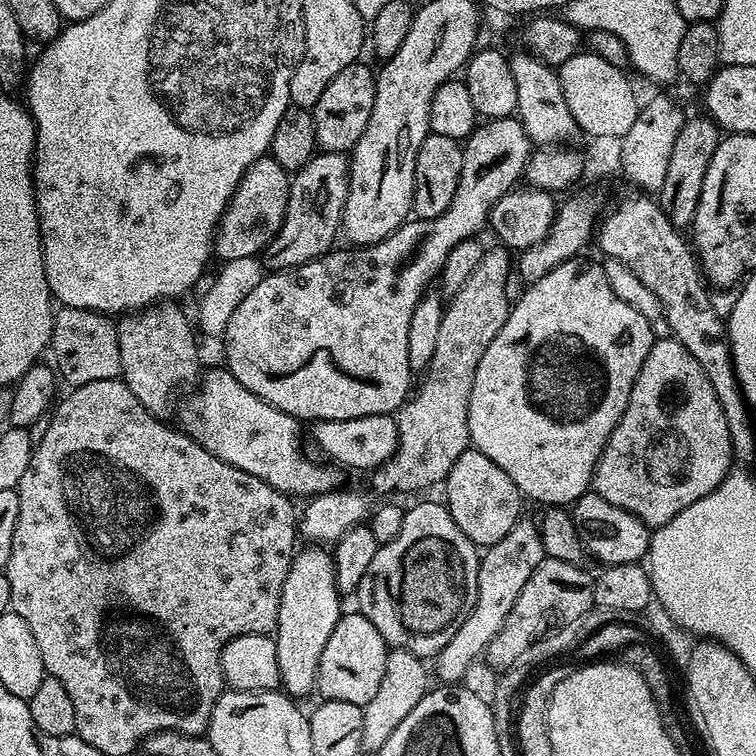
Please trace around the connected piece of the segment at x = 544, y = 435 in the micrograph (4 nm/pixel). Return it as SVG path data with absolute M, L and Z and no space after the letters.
M577 258L562 262L550 274L531 281L528 288L520 296L520 301L511 305L506 322L502 330L486 346L486 354L482 354L482 362L478 362L478 370L474 370L474 386L470 390L470 406L468 407L468 438L471 447L477 448L490 462L502 466L506 474L510 474L510 482L518 486L521 497L533 500L539 506L571 506L578 498L582 498L585 492L592 488L592 475L596 473L596 464L600 460L602 450L608 444L610 434L614 426L622 418L622 414L628 405L630 390L638 378L638 370L642 362L646 362L646 354L650 354L654 343L652 336L653 321L647 320L634 306L622 302L618 294L610 286L610 282L604 273L604 264L595 264L592 260Z

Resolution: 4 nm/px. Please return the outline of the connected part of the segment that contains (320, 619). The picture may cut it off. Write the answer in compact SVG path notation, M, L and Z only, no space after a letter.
M324 546L304 547L292 557L292 565L282 586L274 629L280 683L283 691L293 698L301 698L316 688L320 655L322 650L326 650L326 642L330 634L334 634L334 626L342 615L342 593L336 589L331 551Z

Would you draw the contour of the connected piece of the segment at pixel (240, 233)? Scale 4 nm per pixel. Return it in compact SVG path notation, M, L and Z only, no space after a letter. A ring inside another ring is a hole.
M265 154L261 160L254 162L238 182L232 200L216 229L214 252L221 261L238 258L259 257L269 242L278 234L284 221L288 205L288 185L290 173L278 166L271 154Z

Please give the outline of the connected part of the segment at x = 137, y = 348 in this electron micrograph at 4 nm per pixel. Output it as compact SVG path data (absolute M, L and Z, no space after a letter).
M176 302L153 304L125 315L116 324L120 376L124 384L130 386L134 398L152 415L161 418L168 418L172 411L172 415L177 411L180 391L191 389L202 372L193 321L188 321L187 314L178 305Z

